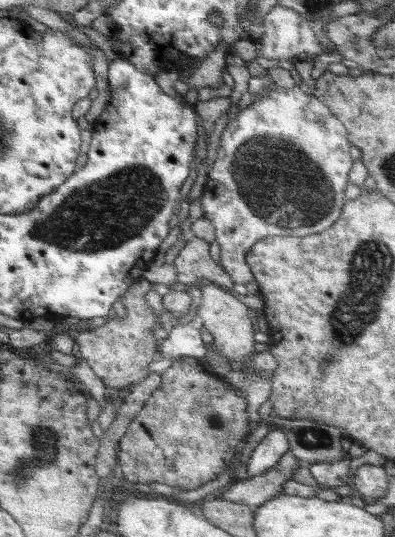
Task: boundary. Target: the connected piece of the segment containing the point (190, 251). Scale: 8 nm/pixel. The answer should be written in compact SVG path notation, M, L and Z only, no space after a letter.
M191 236L179 251L173 265L177 271L177 286L188 287L207 278L214 284L233 289L233 279L223 266L217 265L209 253L210 244L204 239Z

